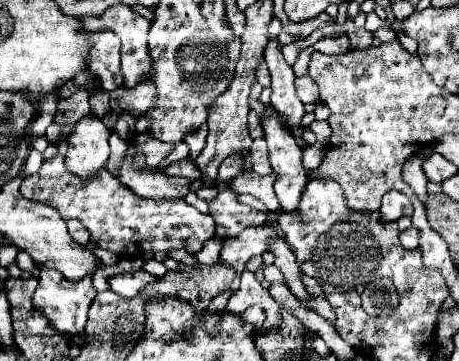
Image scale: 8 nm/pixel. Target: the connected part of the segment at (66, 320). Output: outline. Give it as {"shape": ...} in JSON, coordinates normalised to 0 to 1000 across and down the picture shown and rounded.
{"shape":[[[87,740],[87,762],[83,762],[83,801],[70,823],[74,850],[109,889],[109,900],[126,917],[144,917],[157,928],[170,928],[183,917],[187,884],[192,884],[192,856],[200,839],[174,839],[183,828],[200,828],[209,823],[209,801],[200,789],[200,767],[187,762],[179,778],[170,784],[153,784],[139,773],[139,762],[131,762],[131,751],[122,745],[105,745],[105,740]]]}

